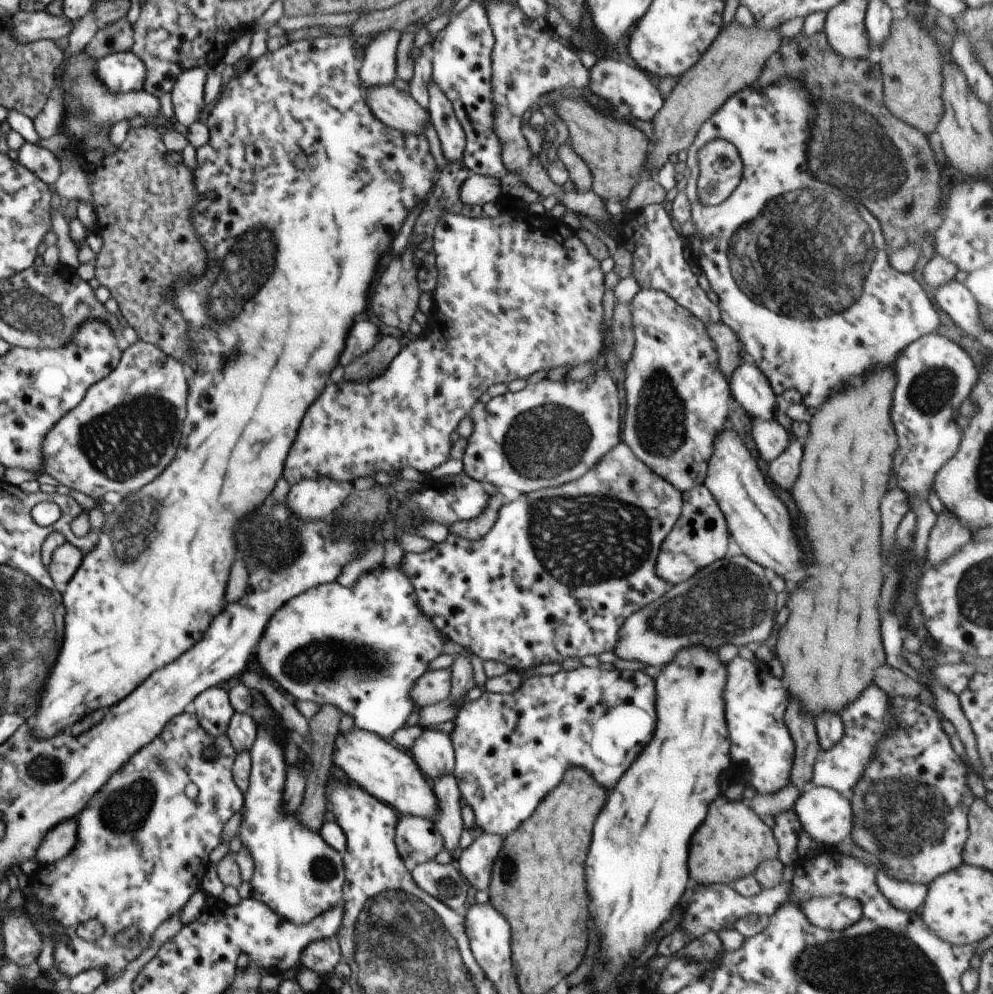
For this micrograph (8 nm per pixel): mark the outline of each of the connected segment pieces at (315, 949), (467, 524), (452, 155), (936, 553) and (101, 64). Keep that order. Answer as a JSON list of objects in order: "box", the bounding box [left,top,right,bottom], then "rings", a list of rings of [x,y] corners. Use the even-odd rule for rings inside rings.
[{"box":[299,939,342,976],"rings":[[[320,939],[312,941],[302,949],[299,962],[306,969],[329,976],[342,969],[340,958],[341,948],[337,940]]]},{"box":[449,485,504,540],"rings":[[[485,485],[485,488],[489,492],[487,495],[490,501],[486,503],[484,510],[470,520],[466,519],[452,523],[449,527],[450,533],[462,535],[464,538],[470,540],[478,540],[490,532],[490,529],[494,526],[498,518],[498,513],[502,505],[500,500],[504,498],[504,495],[494,486]]]},{"box":[427,77,467,163],"rings":[[[432,77],[427,89],[429,116],[438,133],[442,154],[448,163],[460,162],[467,143],[465,130],[456,118],[450,99],[444,94],[441,86],[432,81]]]},{"box":[926,509,972,567],"rings":[[[944,509],[940,516],[937,516],[936,524],[932,527],[927,542],[926,564],[930,567],[944,565],[955,552],[958,552],[963,546],[966,546],[966,544],[972,541],[970,532],[971,531],[961,525],[961,522],[955,514]]]},{"box":[96,50,147,93],"rings":[[[131,50],[98,59],[96,68],[98,78],[111,93],[143,89],[147,75],[145,64]]]}]

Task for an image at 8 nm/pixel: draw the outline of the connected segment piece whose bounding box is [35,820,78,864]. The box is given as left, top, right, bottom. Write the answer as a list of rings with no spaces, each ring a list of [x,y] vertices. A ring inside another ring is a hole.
[[[76,820],[62,822],[62,826],[56,826],[46,836],[46,842],[42,842],[42,846],[38,848],[36,860],[40,864],[52,864],[70,854],[76,844],[76,828]]]

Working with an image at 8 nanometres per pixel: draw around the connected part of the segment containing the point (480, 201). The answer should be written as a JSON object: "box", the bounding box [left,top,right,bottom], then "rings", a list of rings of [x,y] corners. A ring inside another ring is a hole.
{"box":[459,174,502,207],"rings":[[[476,174],[466,177],[459,193],[463,203],[481,207],[502,194],[499,179]]]}

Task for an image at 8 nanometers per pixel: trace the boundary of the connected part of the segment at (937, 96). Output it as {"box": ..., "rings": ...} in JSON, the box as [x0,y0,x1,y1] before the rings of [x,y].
{"box":[879,15,945,135],"rings":[[[910,15],[892,20],[891,28],[892,32],[879,48],[882,54],[879,65],[883,74],[884,104],[902,122],[918,128],[925,135],[932,134],[945,111],[942,100],[942,48],[936,39]]]}

